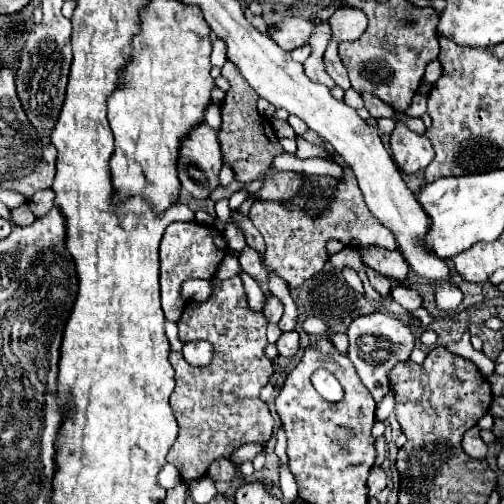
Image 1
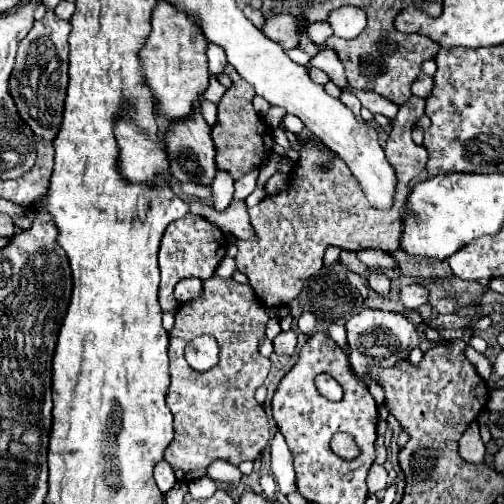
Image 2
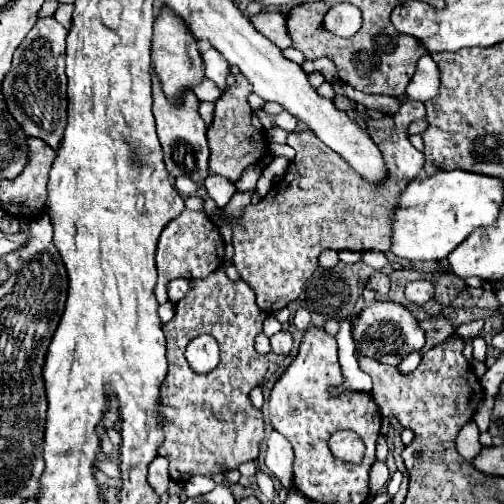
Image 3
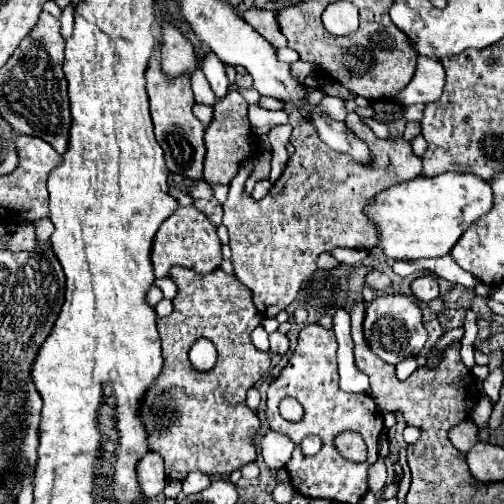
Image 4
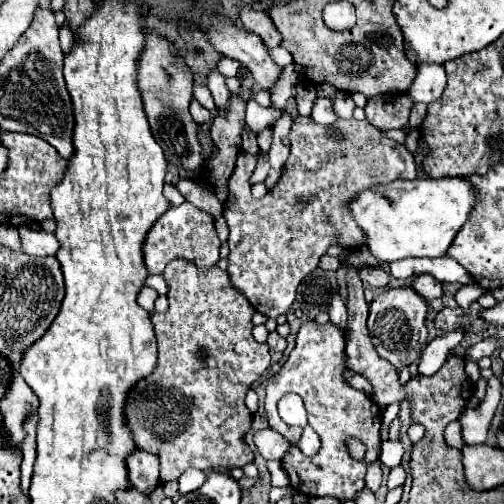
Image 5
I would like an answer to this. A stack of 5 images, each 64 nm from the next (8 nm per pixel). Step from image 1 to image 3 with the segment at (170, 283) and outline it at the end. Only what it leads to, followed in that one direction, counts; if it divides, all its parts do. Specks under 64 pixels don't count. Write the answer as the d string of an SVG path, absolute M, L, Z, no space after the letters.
M184 210L168 228L164 228L158 250L156 250L156 268L158 268L158 288L156 288L156 300L160 304L168 302L168 282L176 278L206 278L214 270L218 270L224 262L224 240L220 236L218 226L200 212Z

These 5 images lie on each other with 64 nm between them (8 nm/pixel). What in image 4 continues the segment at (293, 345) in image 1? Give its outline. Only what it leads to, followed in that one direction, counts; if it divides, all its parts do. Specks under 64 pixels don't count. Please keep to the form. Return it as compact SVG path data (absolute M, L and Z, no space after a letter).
M272 332L270 334L270 350L272 352L284 356L288 352L288 348L290 348L290 340L288 340L286 334L282 334L282 332Z

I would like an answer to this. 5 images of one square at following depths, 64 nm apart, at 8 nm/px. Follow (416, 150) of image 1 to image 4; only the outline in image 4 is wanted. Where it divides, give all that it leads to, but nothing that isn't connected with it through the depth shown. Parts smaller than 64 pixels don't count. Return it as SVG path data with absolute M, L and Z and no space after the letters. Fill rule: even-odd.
M413 104L404 109L404 119L407 122L417 121L420 122L423 118L423 112L425 109L424 104ZM352 110L348 112L348 128L356 132L374 152L376 164L372 168L364 168L356 164L354 160L348 160L348 156L340 152L332 152L332 148L320 144L320 138L316 136L316 130L306 120L292 130L290 144L296 148L294 156L286 162L286 168L272 190L261 200L244 194L245 182L254 169L253 159L244 161L238 174L230 182L230 190L226 202L223 204L222 223L230 232L230 248L232 248L232 266L236 278L252 290L254 304L262 316L276 316L280 310L284 310L288 304L294 302L298 296L298 290L302 282L312 276L316 270L316 258L322 252L330 252L334 248L356 248L356 250L374 250L380 244L380 232L376 230L376 224L366 216L364 208L370 204L372 198L376 198L380 192L408 182L416 178L422 172L422 158L418 158L412 150L412 146L396 136L388 140L380 140L374 136L374 132L358 118L358 114Z

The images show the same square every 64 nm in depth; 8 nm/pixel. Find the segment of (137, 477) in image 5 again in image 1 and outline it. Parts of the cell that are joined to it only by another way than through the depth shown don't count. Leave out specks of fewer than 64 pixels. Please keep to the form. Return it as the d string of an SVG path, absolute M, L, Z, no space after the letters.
M166 464L166 466L160 470L160 474L158 474L158 482L160 482L160 486L164 486L166 490L170 490L170 488L178 486L182 480L180 480L178 470L172 468L172 464Z

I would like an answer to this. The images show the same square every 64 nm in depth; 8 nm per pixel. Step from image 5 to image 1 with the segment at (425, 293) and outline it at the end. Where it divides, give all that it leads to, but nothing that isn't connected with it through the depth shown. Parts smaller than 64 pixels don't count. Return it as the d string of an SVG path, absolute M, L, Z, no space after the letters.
M394 286L390 296L394 302L398 302L408 312L414 312L422 306L422 296L414 288L408 288L408 286Z

